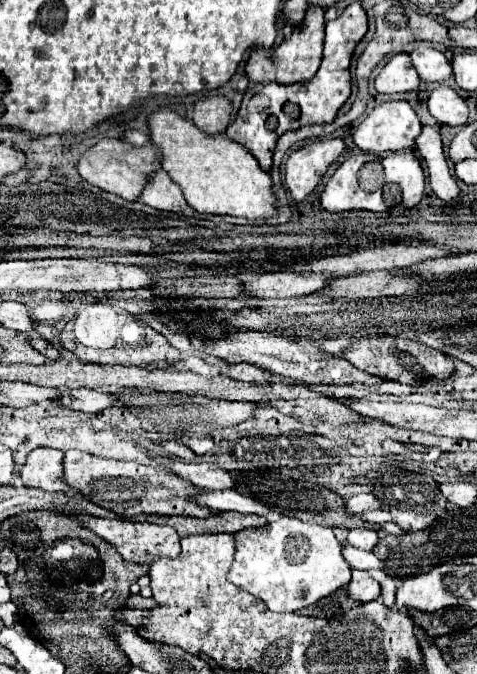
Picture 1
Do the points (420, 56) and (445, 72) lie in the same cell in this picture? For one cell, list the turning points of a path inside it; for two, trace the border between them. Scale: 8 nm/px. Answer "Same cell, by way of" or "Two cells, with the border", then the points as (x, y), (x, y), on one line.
Same cell, by way of (431, 67)

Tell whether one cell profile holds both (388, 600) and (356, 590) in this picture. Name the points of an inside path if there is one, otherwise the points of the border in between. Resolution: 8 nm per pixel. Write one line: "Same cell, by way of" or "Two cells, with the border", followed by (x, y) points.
Two cells, with the border (369, 571), (369, 573), (374, 577), (374, 580), (377, 580), (380, 583), (381, 594), (379, 599)

